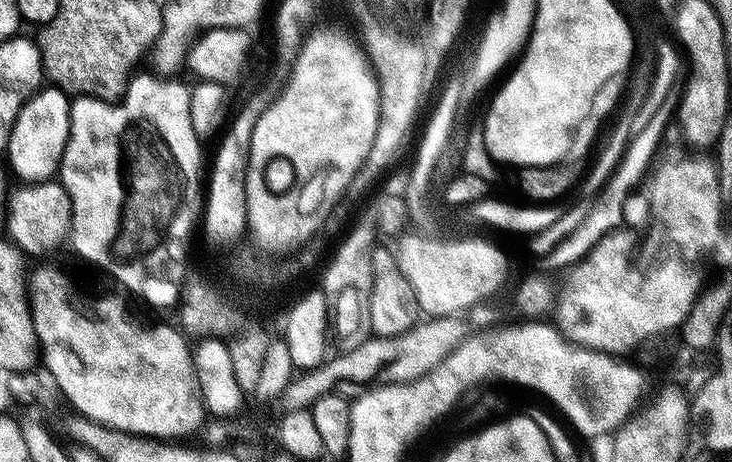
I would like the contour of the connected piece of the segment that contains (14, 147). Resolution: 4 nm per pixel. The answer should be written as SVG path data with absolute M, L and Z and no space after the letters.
M55 86L41 87L35 96L26 101L22 110L18 110L18 118L8 139L6 155L13 174L21 176L24 182L51 181L57 175L69 134L69 97Z

